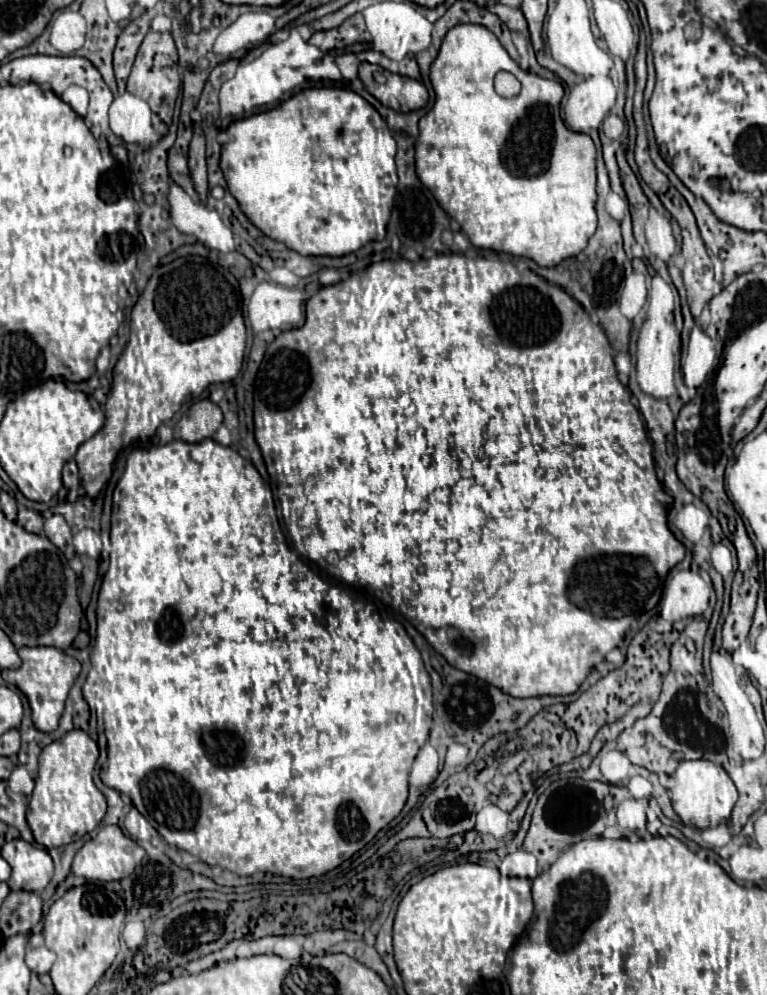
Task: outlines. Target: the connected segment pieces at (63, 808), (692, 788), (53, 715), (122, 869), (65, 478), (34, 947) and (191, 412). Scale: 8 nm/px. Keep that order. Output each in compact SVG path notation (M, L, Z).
M72 730L62 740L52 742L42 750L36 788L30 796L26 814L28 826L38 844L47 849L58 848L80 840L100 824L106 814L106 798L92 780L96 760L98 746L82 730Z
M684 760L670 776L670 798L674 812L686 826L704 830L730 818L730 812L738 800L738 790L720 764L708 760Z
M50 646L20 648L18 654L22 658L22 666L18 670L4 670L2 678L6 682L12 682L16 688L20 688L26 694L30 708L32 708L34 726L40 732L54 732L58 728L58 720L64 712L66 696L68 696L76 676L80 674L80 662Z
M102 826L98 834L76 852L72 862L72 872L88 880L110 882L110 880L120 880L130 876L130 872L134 872L134 868L140 864L142 858L144 858L144 850L132 838L124 836L118 826Z
M74 459L65 464L62 471L62 481L67 489L67 500L75 502L79 498L80 479L77 464Z
M30 934L30 942L26 946L26 966L36 974L46 974L54 960L56 954L46 948L42 934Z
M200 400L188 408L188 412L176 424L176 436L184 442L200 442L212 438L222 424L222 410L210 402Z

